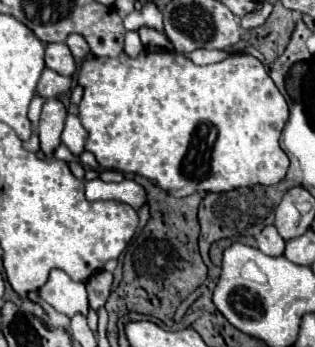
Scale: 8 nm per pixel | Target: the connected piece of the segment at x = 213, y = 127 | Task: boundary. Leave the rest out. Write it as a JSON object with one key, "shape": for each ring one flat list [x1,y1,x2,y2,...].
{"shape":[[142,50,136,58,130,58,126,52,122,52,116,58,96,58,90,56,82,62,82,68,78,72,78,84,84,88,84,96,80,102,80,112,78,118,82,126,88,130,88,140,86,140,86,150,92,152,98,160,98,164,106,170,118,170,118,172,130,172,130,174,140,174,148,180,154,180,164,192,176,198,190,196,194,192,228,192,238,186,254,186,254,184,278,184,288,170,288,156,280,148,280,134,282,128,288,120,288,104,286,98,280,94,272,78,268,76,266,66,256,60,254,56,242,54,242,56,230,56,222,62,208,64,208,66,196,66,190,58,186,58,180,52,150,52]]}

